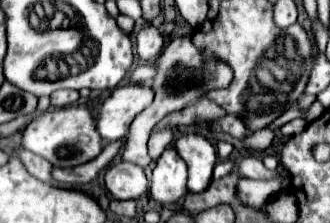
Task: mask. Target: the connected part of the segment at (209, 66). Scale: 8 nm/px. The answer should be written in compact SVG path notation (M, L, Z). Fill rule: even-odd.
M188 35L174 37L168 43L168 47L164 49L164 53L154 61L154 69L156 69L156 75L150 79L150 87L154 91L154 101L152 101L152 105L148 105L148 109L144 109L132 121L130 131L126 135L126 145L120 153L122 161L128 161L128 163L134 163L134 165L140 165L140 167L150 165L150 155L148 155L148 149L146 149L146 141L149 140L150 131L156 127L158 121L162 121L172 111L182 111L184 107L196 103L208 91L224 89L232 83L230 65L222 63L216 57L206 57L204 49L196 47L192 37L188 37Z

